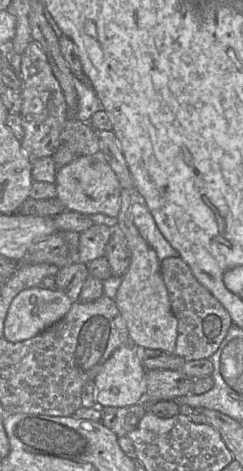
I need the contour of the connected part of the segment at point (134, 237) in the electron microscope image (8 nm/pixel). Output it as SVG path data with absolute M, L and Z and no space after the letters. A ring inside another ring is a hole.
M127 189L121 190L121 210L115 229L121 230L126 237L131 251L131 263L123 275L116 296L116 304L126 321L132 344L145 349L158 349L174 354L178 336L178 321L172 311L157 253L133 224L131 207L136 199L136 192Z

